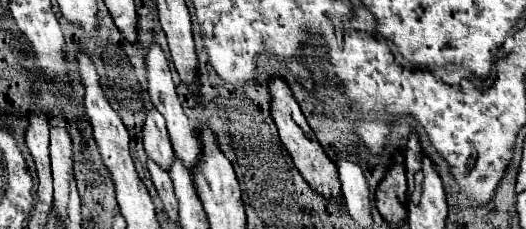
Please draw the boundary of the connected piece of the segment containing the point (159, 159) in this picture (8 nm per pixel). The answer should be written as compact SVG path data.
M146 113L144 129L142 129L144 149L150 159L154 159L160 167L170 167L170 159L174 159L172 143L166 131L164 117L160 113Z

